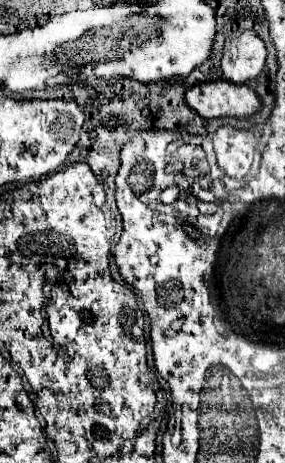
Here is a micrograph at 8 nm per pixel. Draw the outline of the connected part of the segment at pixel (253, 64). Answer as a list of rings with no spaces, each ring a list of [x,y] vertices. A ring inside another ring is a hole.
[[[237,30],[225,40],[221,70],[229,82],[245,84],[263,72],[265,60],[265,42],[253,30]]]

